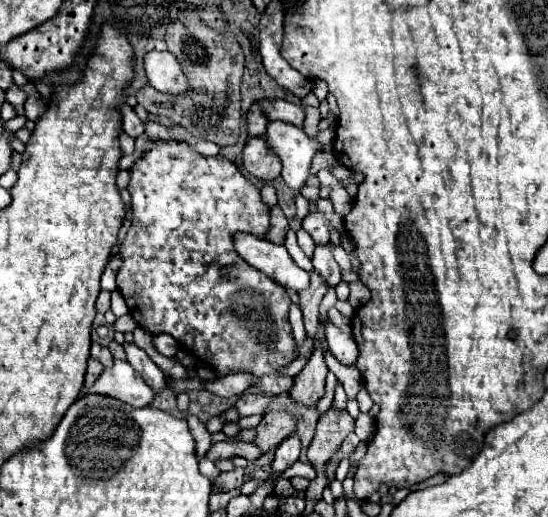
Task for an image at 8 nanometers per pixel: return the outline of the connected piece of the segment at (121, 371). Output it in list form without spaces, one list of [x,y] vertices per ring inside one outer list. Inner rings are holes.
[[[115,361],[113,367],[105,369],[93,387],[83,387],[81,393],[101,393],[115,397],[133,407],[145,407],[153,401],[155,391],[145,383],[145,379],[133,373],[127,361]]]

